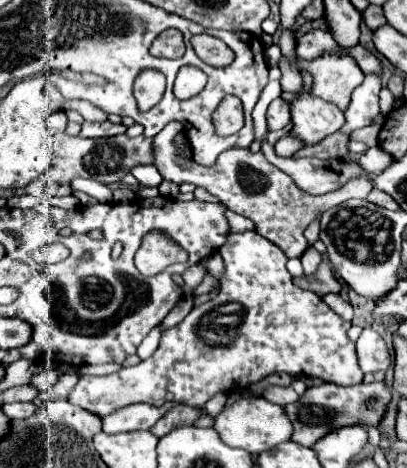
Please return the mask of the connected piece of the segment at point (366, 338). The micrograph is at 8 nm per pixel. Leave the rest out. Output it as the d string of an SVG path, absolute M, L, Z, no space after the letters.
M363 329L361 337L357 339L357 355L359 355L359 365L363 373L373 373L373 371L385 371L391 365L391 355L387 349L387 343L379 333L373 329Z

